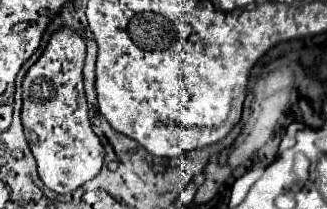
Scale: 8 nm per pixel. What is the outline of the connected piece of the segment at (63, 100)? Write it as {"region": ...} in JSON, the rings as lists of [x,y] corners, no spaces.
{"region":[[[64,27],[52,35],[40,59],[28,69],[22,85],[22,125],[38,163],[42,183],[54,193],[72,193],[98,175],[104,147],[94,135],[88,119],[88,105],[82,85],[86,41]]]}

